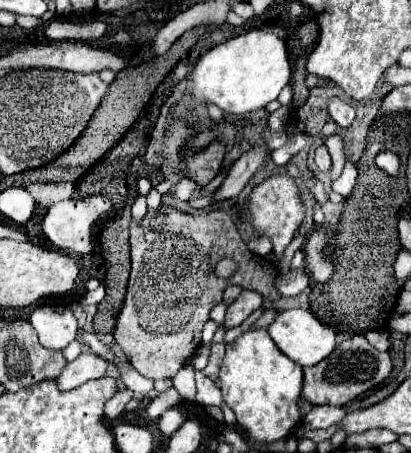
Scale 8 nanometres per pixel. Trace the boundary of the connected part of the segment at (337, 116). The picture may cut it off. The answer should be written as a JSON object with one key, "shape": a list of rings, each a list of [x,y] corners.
{"shape":[[[333,96],[333,98],[329,100],[327,112],[329,112],[329,116],[331,116],[339,126],[347,126],[347,124],[351,124],[353,118],[355,118],[353,106],[351,106],[349,102],[337,98],[337,96]]]}

